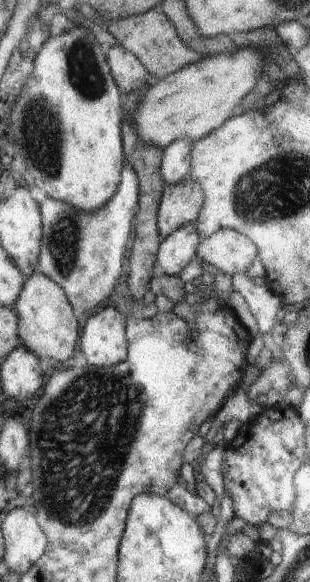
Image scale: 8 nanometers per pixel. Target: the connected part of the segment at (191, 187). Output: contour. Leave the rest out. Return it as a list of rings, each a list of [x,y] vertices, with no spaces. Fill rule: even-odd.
[[[193,178],[175,185],[165,184],[158,206],[158,232],[161,238],[187,223],[195,223],[204,203],[204,192]]]

